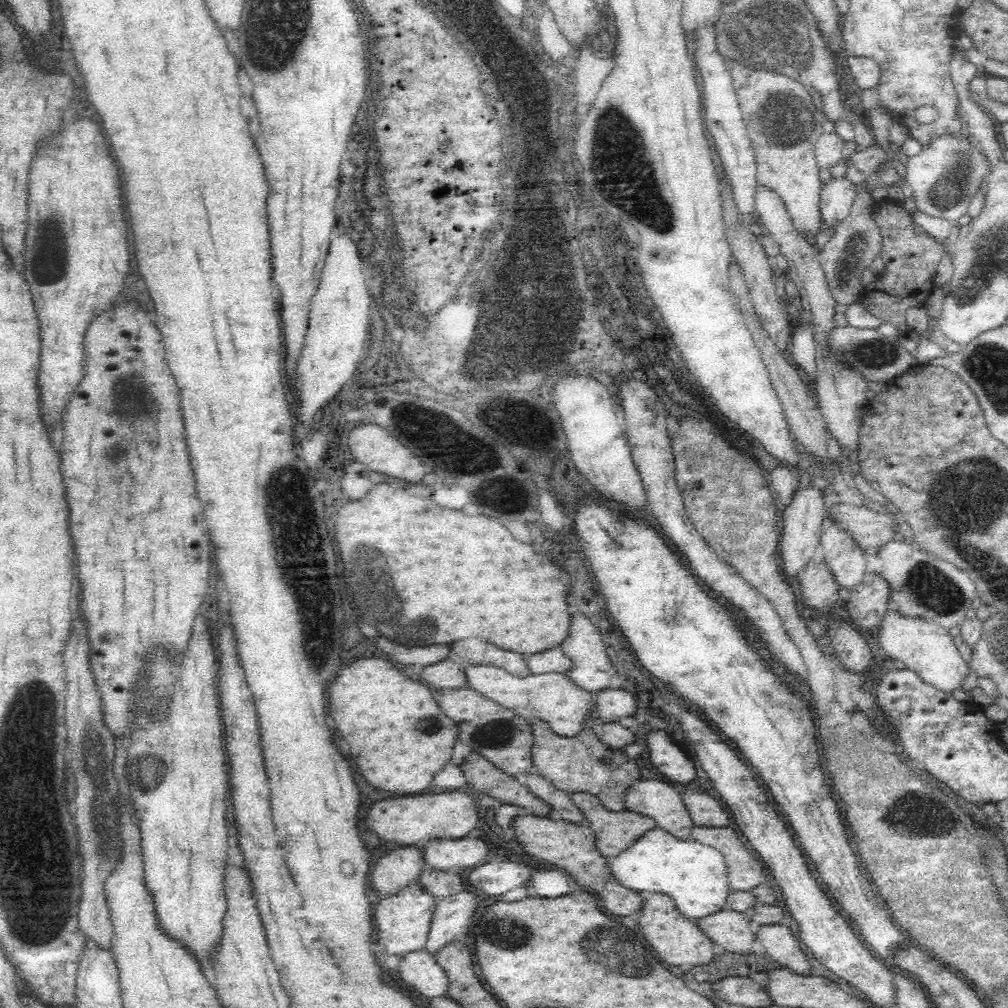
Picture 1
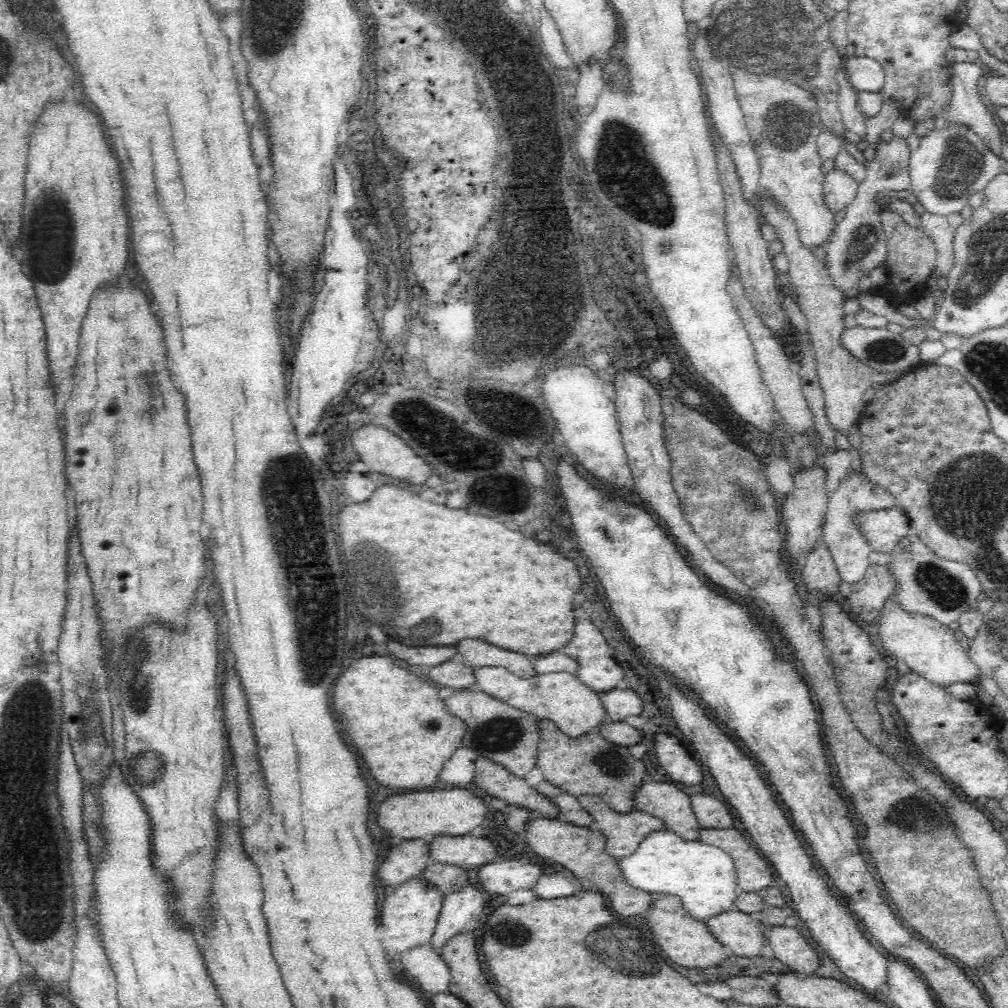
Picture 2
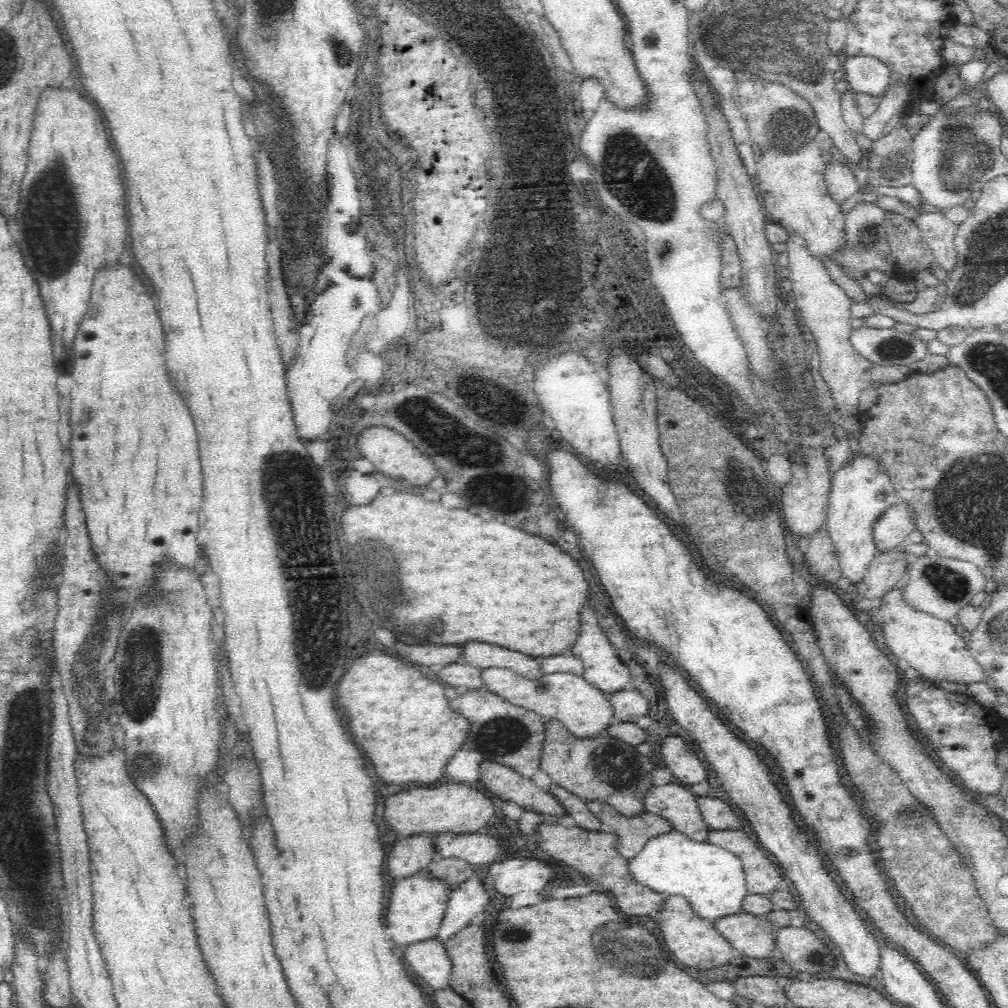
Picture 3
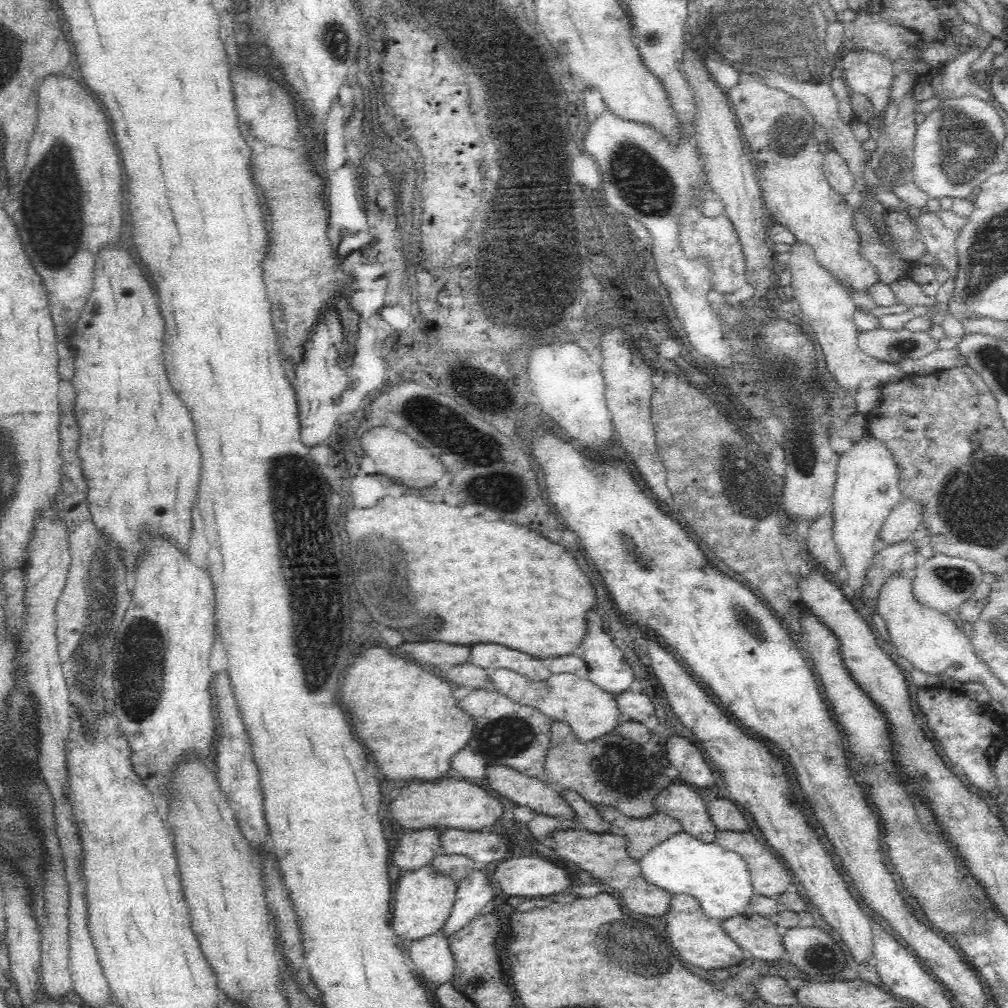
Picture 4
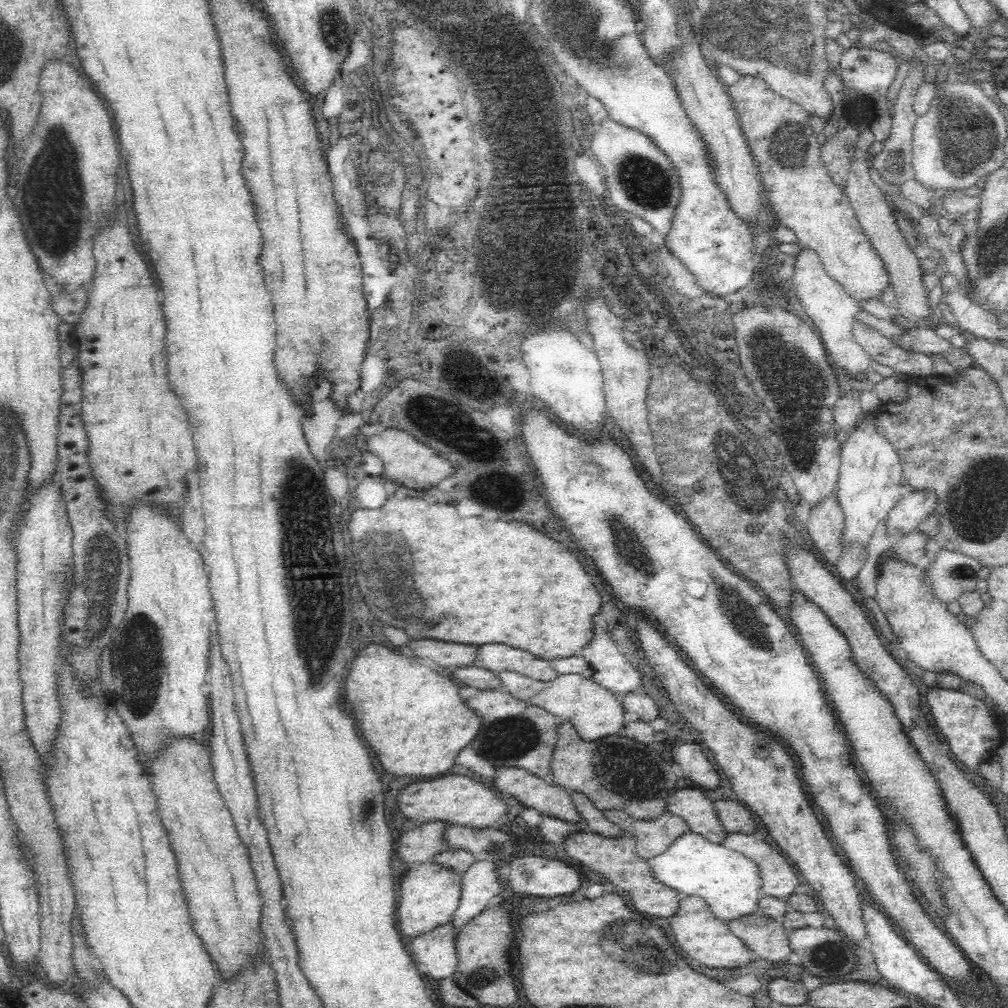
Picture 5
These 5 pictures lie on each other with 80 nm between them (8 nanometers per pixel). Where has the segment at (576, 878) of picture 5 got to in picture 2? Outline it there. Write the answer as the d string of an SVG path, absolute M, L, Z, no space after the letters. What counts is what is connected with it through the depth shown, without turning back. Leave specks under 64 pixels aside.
M494 860L494 862L486 865L482 865L478 874L478 884L485 891L485 893L494 894L510 894L514 890L533 890L540 880L540 876L544 874L544 866L542 864L534 864L534 862L528 862L524 864L524 860Z

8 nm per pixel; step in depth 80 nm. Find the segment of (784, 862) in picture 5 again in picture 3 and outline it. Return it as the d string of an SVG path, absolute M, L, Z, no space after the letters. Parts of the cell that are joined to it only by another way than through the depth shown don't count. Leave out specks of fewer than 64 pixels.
M742 829L711 830L708 842L740 857L746 873L746 887L751 893L769 896L786 878L780 864L768 857L768 849L760 848L760 844Z

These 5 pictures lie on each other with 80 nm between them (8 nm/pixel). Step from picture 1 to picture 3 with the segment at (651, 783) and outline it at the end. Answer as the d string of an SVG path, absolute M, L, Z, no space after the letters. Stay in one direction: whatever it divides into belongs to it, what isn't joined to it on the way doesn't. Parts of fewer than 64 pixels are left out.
M674 780L660 783L642 801L646 812L670 820L674 829L692 840L708 842L711 828L698 807L697 795L688 792L683 784Z

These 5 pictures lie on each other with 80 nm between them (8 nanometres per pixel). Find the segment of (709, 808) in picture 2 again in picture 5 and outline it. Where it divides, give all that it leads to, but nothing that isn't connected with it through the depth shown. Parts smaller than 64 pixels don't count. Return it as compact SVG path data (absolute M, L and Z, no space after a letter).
M718 799L714 802L714 807L716 807L722 825L729 833L753 835L756 832L756 828L758 828L758 824L754 822L757 818L756 814L742 802L732 799Z

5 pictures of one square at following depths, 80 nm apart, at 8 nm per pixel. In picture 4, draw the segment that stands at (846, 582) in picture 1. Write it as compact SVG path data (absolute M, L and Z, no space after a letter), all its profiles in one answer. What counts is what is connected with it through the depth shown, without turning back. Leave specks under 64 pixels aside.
M867 428L850 450L840 454L831 498L832 510L837 514L834 541L849 571L848 586L860 598L864 591L865 575L874 556L874 542L890 511L902 497L898 474L900 467L894 453L890 453L890 447L874 437Z

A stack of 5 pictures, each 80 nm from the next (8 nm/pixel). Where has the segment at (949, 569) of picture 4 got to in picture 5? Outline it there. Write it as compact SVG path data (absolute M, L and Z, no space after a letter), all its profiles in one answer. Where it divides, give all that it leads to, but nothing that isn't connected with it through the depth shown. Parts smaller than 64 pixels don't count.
M942 549L927 572L934 593L943 602L959 600L962 592L974 590L979 582L982 565L973 556L959 550Z

